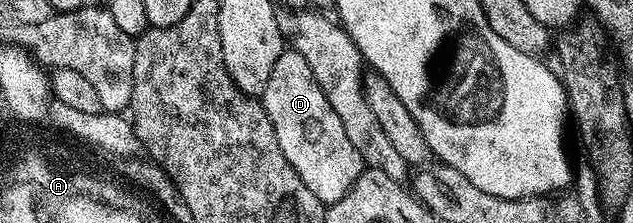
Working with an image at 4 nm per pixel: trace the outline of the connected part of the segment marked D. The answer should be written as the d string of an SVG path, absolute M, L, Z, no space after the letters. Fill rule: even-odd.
M283 50L280 58L276 58L276 66L272 66L272 74L268 74L268 86L264 86L260 99L272 122L272 130L276 130L276 142L280 142L284 158L300 174L304 186L326 206L344 198L356 178L360 178L364 165L303 55Z

